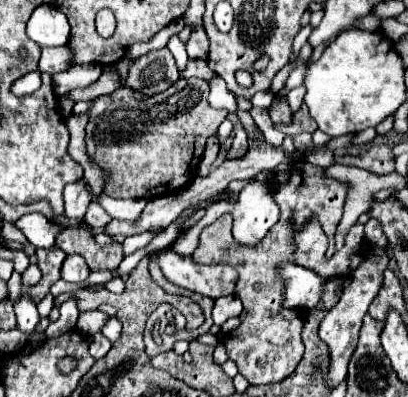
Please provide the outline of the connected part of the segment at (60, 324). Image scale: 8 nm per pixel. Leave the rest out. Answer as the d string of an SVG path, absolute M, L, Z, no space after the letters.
M66 301L60 305L60 317L48 325L46 329L46 337L48 339L54 339L54 337L60 337L62 333L70 331L76 327L76 319L78 319L78 307L74 301Z

